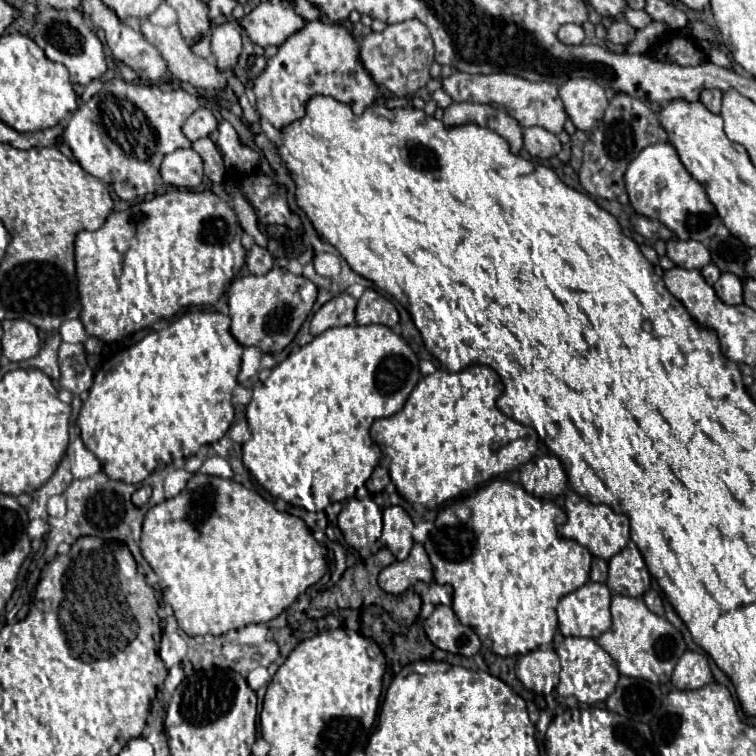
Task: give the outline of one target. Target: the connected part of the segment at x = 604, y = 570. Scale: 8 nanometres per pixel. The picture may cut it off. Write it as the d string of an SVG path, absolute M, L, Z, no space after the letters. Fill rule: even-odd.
M594 558L594 560L592 560L590 580L592 580L592 582L606 582L606 578L608 578L608 564L606 564L606 560Z

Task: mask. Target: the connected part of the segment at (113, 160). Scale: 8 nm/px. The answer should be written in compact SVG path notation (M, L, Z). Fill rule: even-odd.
M112 78L104 84L104 88L90 102L82 104L70 116L70 120L66 122L66 128L64 128L64 142L72 148L80 166L94 178L112 186L112 190L116 192L118 198L140 200L146 194L154 194L162 188L164 182L158 172L162 158L166 154L174 152L176 148L190 146L190 140L182 134L182 124L194 110L198 110L198 106L200 106L198 98L180 88L162 90L156 86L128 84L122 78Z

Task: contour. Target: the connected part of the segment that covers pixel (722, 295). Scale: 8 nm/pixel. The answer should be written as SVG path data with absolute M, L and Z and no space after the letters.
M724 272L720 276L720 280L714 284L714 290L718 294L718 298L726 304L742 304L742 280L736 274Z

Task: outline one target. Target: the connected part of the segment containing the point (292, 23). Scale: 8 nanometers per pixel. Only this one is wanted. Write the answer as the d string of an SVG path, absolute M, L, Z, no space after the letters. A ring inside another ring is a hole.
M264 2L256 6L248 16L240 20L240 24L246 28L248 36L254 44L260 46L280 46L292 32L298 32L304 28L306 20L294 12L290 4L284 2Z

